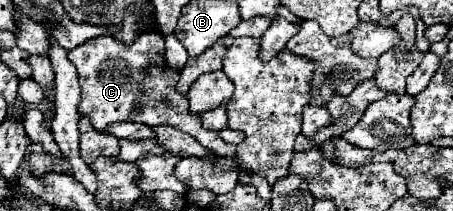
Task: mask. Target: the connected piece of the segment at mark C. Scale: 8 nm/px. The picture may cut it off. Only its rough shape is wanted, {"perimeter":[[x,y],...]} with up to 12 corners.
{"perimeter":[[101,34],[73,48],[79,112],[103,132],[137,112],[143,66],[163,36],[125,46]]}

